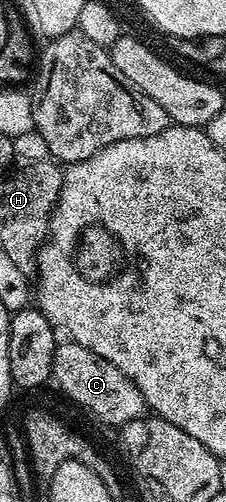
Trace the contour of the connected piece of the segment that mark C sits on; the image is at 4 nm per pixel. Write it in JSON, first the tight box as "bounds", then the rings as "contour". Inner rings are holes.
{"bounds":[52,342,147,426],"contour":[[[72,342],[58,343],[57,353],[53,359],[52,379],[57,380],[61,392],[69,400],[74,400],[85,412],[90,412],[97,420],[105,424],[120,426],[131,422],[135,418],[146,415],[147,409],[143,394],[139,394],[139,388],[119,366],[111,366],[99,354],[87,350],[83,346]]]}

